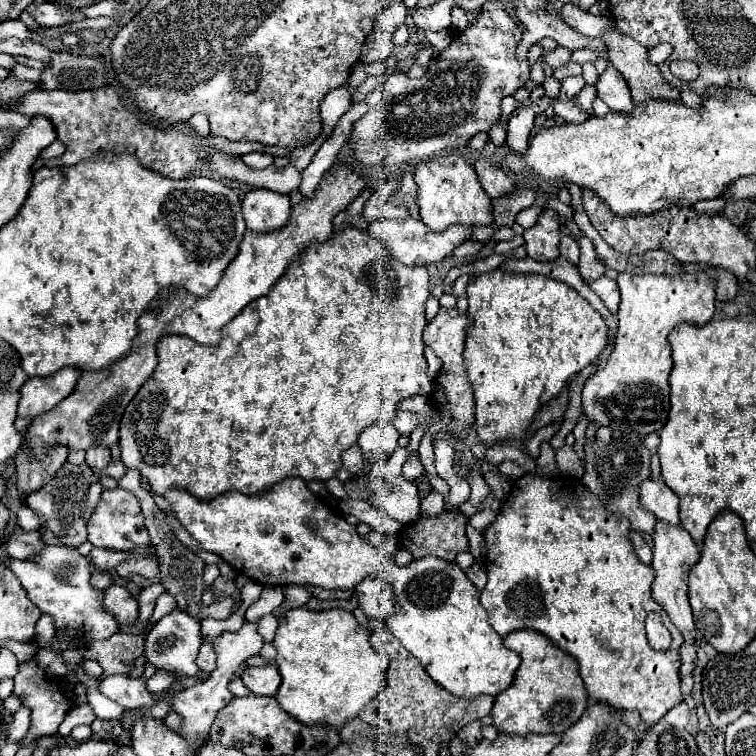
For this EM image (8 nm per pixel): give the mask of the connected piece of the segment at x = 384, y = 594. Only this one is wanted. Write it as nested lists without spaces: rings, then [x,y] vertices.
[[[370,575],[370,579],[364,579],[356,587],[356,597],[358,597],[360,609],[368,617],[388,619],[394,613],[394,591],[392,591],[392,587],[374,575]]]

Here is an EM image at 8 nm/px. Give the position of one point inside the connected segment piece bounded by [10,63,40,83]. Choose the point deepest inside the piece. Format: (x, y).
(20, 71)

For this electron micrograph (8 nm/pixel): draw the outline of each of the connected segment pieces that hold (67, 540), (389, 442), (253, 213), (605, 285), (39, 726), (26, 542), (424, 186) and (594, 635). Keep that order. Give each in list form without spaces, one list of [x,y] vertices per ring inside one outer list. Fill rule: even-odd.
[[[66,461],[42,489],[26,497],[26,503],[40,517],[40,523],[50,529],[64,545],[78,547],[86,541],[86,523],[94,513],[102,491],[104,489],[100,485],[100,475],[88,463],[72,465]]]
[[[376,423],[362,431],[362,435],[358,437],[358,445],[364,453],[388,457],[398,447],[398,437],[400,433],[394,429],[392,423]]]
[[[250,191],[246,193],[244,201],[242,201],[242,213],[246,219],[246,225],[250,231],[258,231],[258,233],[266,233],[266,231],[274,231],[274,229],[282,229],[288,219],[290,219],[290,195],[278,195],[276,191]]]
[[[602,277],[602,279],[596,279],[594,285],[590,285],[590,289],[604,301],[604,305],[616,313],[618,311],[618,301],[620,301],[620,291],[618,291],[618,285],[614,279],[610,277]]]
[[[34,659],[20,663],[18,673],[16,673],[16,685],[14,685],[14,693],[22,699],[22,703],[26,707],[32,709],[32,723],[30,723],[30,731],[24,737],[24,745],[30,745],[34,739],[42,737],[42,735],[56,735],[60,723],[64,721],[66,713],[72,707],[72,699],[70,699],[70,691],[66,689],[66,683],[58,677],[48,675],[46,671],[42,671]]]
[[[16,527],[12,535],[4,541],[6,553],[14,559],[34,559],[36,553],[44,547],[46,543],[42,541],[38,531],[24,531],[22,527]]]
[[[450,153],[418,163],[414,181],[418,185],[420,217],[432,231],[444,231],[450,225],[492,225],[492,199],[482,191],[474,167],[462,155]]]
[[[528,473],[516,479],[496,521],[484,531],[484,539],[488,549],[488,583],[480,593],[480,603],[488,611],[488,621],[498,635],[504,637],[518,629],[534,629],[550,637],[554,645],[578,661],[580,675],[592,701],[608,703],[614,709],[638,711],[646,725],[658,723],[682,701],[678,669],[680,645],[684,639],[666,611],[652,599],[650,585],[654,581],[654,569],[638,559],[634,545],[630,543],[630,523],[626,517],[610,513],[578,479],[550,477],[548,485],[548,477]],[[650,611],[662,615],[664,625],[672,633],[672,645],[664,653],[658,653],[648,645],[644,619]]]

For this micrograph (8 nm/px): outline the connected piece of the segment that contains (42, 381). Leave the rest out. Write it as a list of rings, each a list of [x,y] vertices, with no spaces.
[[[64,367],[50,377],[28,379],[28,383],[20,389],[22,399],[18,403],[18,415],[36,417],[50,411],[74,391],[80,375],[82,371],[74,371],[74,367]]]

